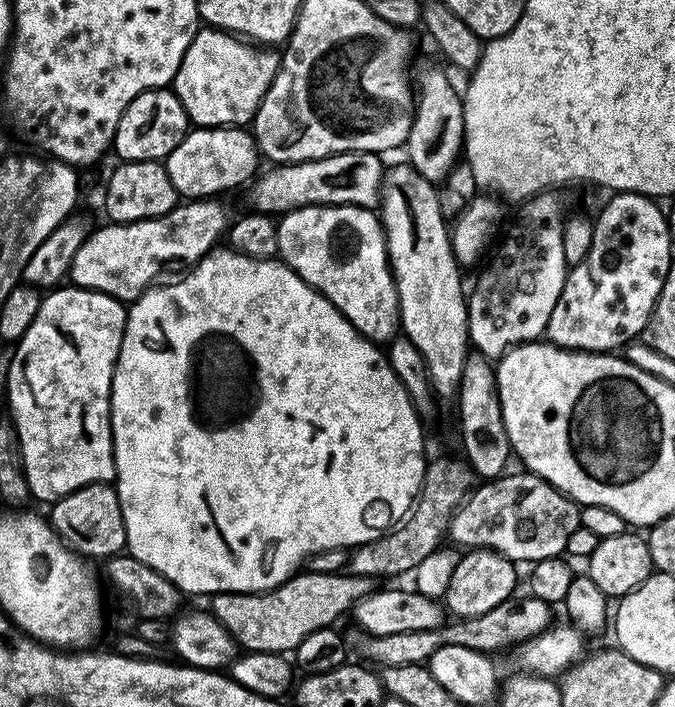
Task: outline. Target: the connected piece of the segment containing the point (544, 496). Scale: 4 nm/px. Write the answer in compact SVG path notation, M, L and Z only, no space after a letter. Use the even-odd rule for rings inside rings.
M527 470L519 471L513 476L505 474L473 487L464 503L452 515L446 533L447 539L461 544L461 549L496 552L499 556L504 556L513 562L521 562L520 560L535 562L559 557L564 552L570 534L574 534L574 530L580 527L580 508L576 501L562 495L554 486L550 486L550 482L538 478Z

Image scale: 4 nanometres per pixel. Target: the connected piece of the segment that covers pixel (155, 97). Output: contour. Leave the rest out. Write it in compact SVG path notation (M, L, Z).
M155 88L149 92L138 94L126 106L122 114L122 122L118 122L118 130L114 141L114 152L126 160L158 160L167 161L168 155L174 151L190 131L190 121L182 102L178 102L176 93L168 88Z

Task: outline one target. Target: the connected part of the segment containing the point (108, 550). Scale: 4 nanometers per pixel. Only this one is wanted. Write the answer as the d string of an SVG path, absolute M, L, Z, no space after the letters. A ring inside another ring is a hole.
M111 483L87 484L86 487L74 490L61 500L55 501L51 508L52 529L73 552L85 558L93 558L92 556L111 558L125 551L128 542L126 522L122 518L120 499Z

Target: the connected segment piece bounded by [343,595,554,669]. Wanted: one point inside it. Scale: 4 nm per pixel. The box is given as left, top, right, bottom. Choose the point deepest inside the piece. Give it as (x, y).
(510, 624)

